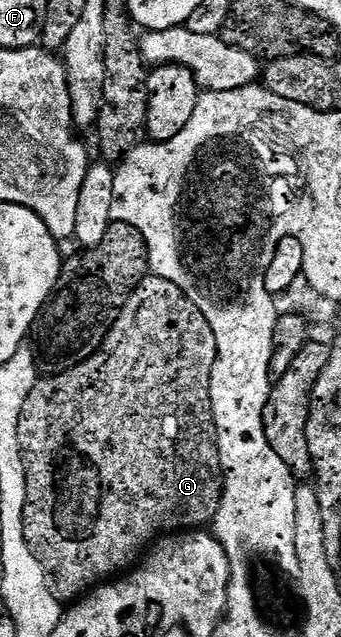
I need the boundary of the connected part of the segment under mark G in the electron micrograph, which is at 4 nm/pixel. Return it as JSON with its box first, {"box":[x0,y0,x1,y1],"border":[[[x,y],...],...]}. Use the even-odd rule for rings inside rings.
{"box":[18,276,224,599],"border":[[[147,276],[132,292],[124,308],[118,312],[118,318],[112,324],[104,344],[93,356],[79,366],[73,366],[71,370],[54,372],[51,378],[39,377],[28,400],[24,400],[18,425],[18,443],[22,449],[22,462],[26,466],[24,532],[36,560],[40,560],[40,564],[46,569],[46,577],[52,583],[52,589],[59,599],[77,599],[95,584],[109,579],[106,578],[109,574],[121,575],[139,561],[140,555],[151,543],[163,536],[206,528],[213,523],[220,508],[224,481],[216,420],[212,412],[212,368],[217,359],[216,336],[212,333],[212,324],[204,320],[204,312],[200,312],[200,308],[196,308],[196,304],[192,304],[192,300],[188,300],[188,296],[184,296],[184,292],[176,288],[176,284],[172,284],[172,280]]]}

